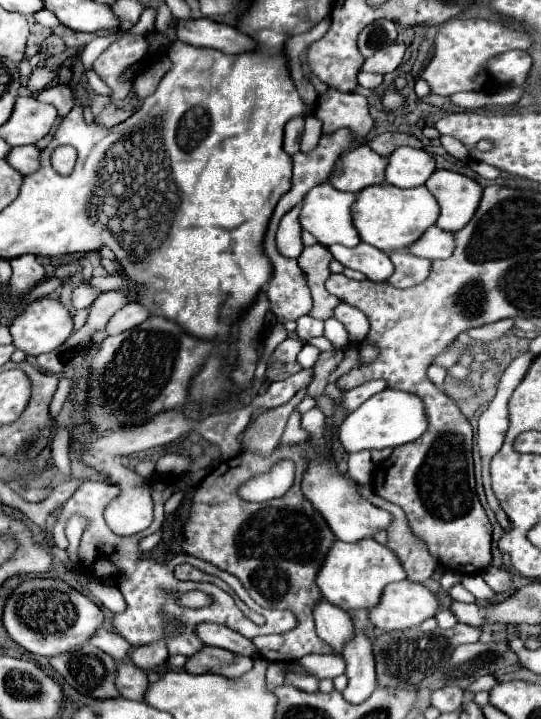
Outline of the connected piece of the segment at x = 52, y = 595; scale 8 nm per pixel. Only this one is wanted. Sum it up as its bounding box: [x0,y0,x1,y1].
[3,579,103,657]

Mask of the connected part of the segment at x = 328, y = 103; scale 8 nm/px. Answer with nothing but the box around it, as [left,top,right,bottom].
[313,87,373,141]

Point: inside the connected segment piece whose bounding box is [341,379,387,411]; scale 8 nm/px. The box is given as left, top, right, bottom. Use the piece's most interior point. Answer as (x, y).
(351, 399)

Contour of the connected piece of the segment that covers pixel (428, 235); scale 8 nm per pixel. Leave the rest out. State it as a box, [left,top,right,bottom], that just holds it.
[407,225,455,259]

